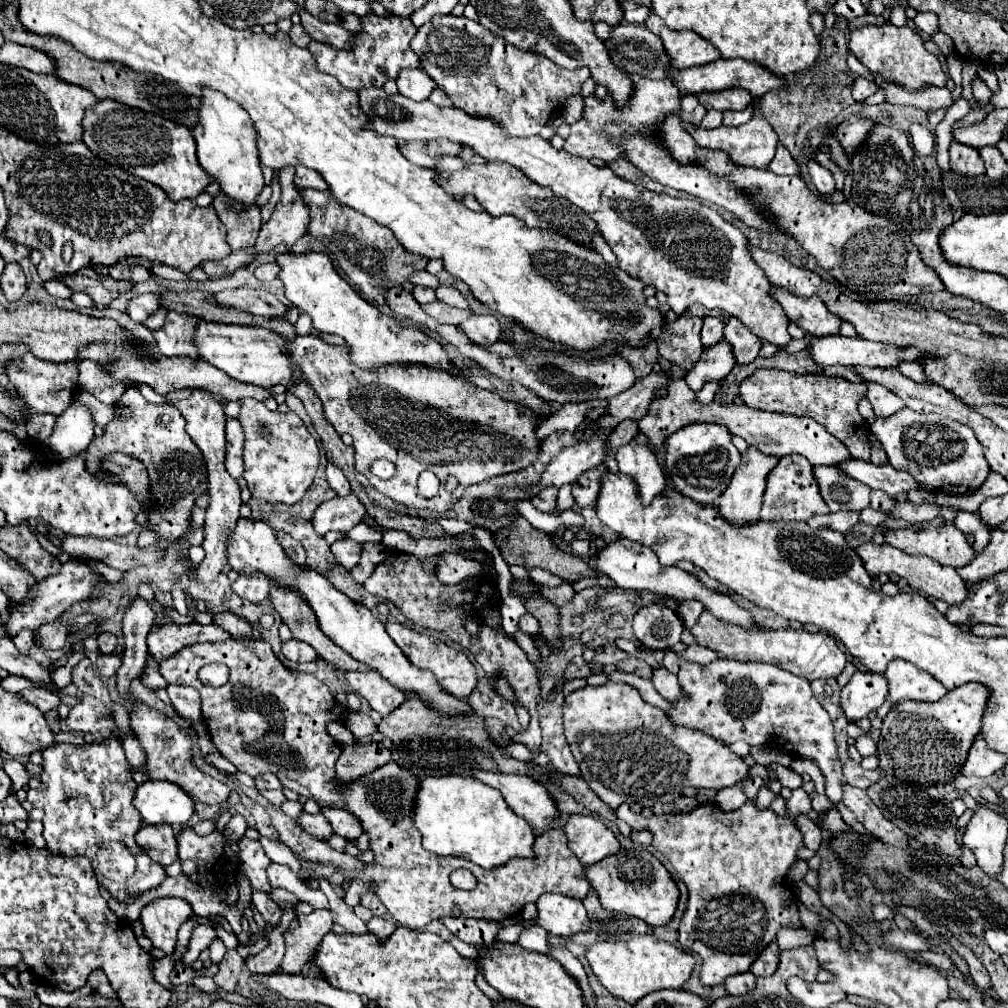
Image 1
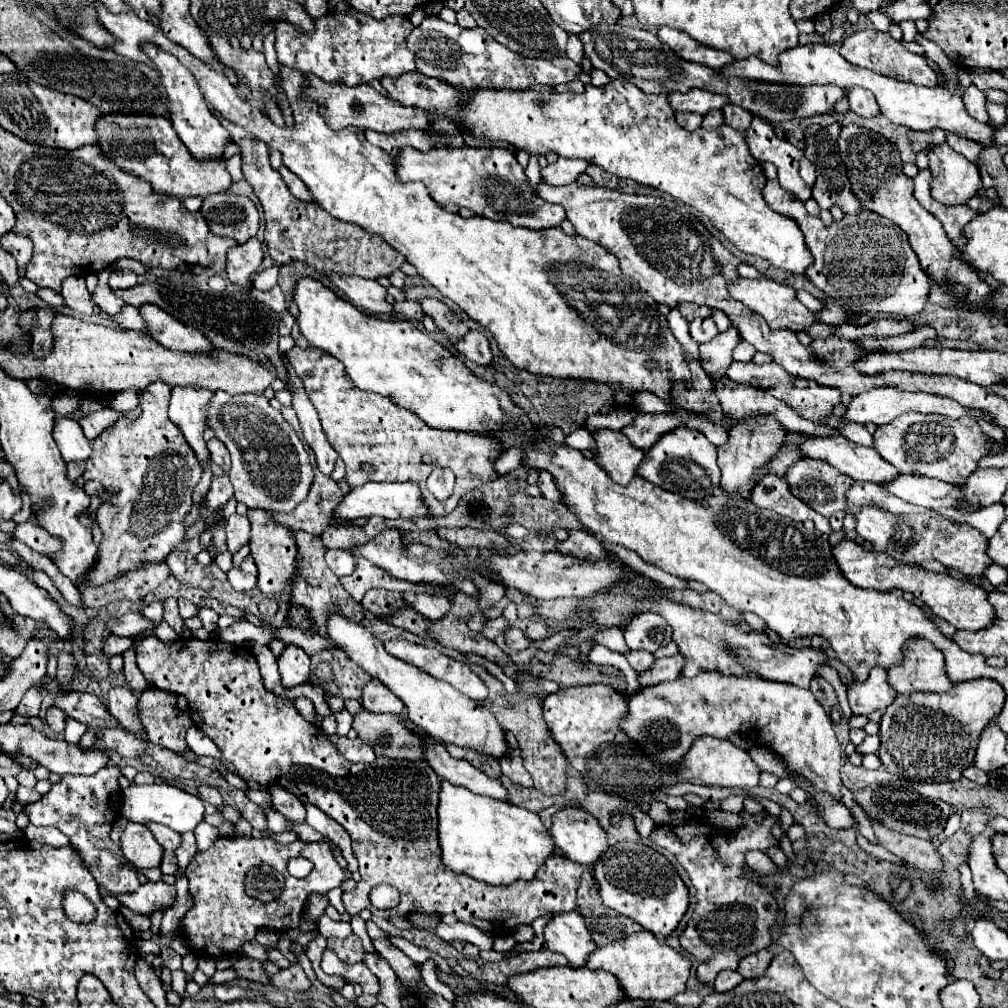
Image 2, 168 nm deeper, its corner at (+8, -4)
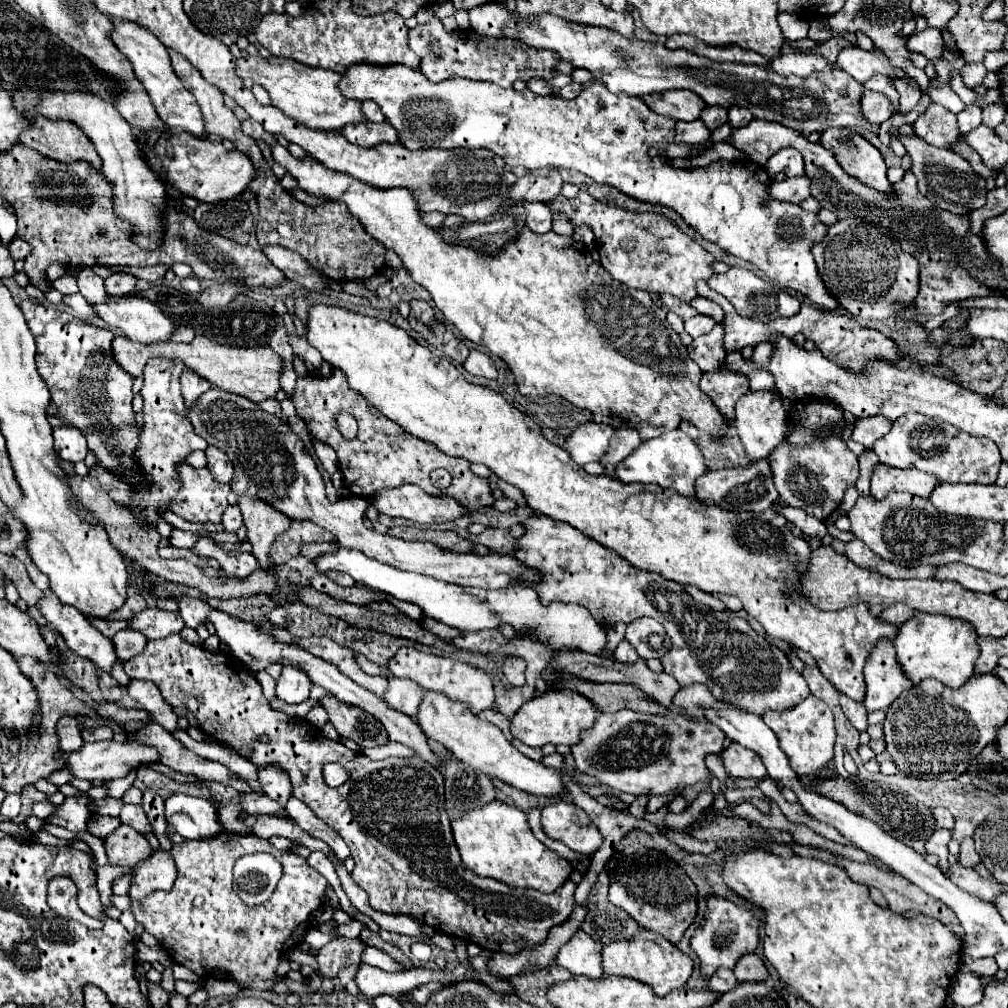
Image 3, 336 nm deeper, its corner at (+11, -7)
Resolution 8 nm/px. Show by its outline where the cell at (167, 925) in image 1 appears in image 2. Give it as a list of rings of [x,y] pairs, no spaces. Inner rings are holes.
[[[159,880],[159,882],[145,882],[131,894],[115,894],[115,896],[123,906],[131,908],[133,912],[151,916],[161,906],[173,904],[175,894],[177,894],[175,886],[165,884],[163,880]]]

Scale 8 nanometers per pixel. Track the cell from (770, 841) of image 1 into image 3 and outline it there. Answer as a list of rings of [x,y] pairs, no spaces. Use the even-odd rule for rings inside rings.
[[[710,895],[706,899],[706,919],[700,927],[696,927],[690,939],[690,949],[700,959],[700,973],[704,977],[712,977],[718,967],[732,969],[742,955],[754,953],[758,947],[758,923],[760,921],[744,905],[736,905],[730,899]]]

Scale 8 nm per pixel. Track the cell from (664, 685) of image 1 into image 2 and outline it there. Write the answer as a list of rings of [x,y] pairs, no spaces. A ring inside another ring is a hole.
[[[631,650],[631,652],[625,652],[625,658],[629,660],[629,664],[633,666],[633,670],[635,672],[645,672],[645,670],[649,670],[649,666],[655,662],[655,658],[653,658],[653,654],[649,654],[649,652],[645,652],[645,650]]]

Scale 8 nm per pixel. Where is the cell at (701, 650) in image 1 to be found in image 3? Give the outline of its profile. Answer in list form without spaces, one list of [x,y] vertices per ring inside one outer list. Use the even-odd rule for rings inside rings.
[[[554,653],[552,661],[550,661],[550,663],[546,665],[546,669],[542,671],[542,679],[544,679],[544,683],[546,683],[548,687],[550,687],[552,681],[554,681],[554,677],[550,675],[550,669],[566,671],[566,673],[570,673],[570,675],[574,675],[574,677],[582,677],[582,679],[586,679],[586,681],[596,681],[596,683],[630,683],[630,685],[638,687],[642,693],[646,693],[646,697],[650,697],[650,699],[662,703],[662,705],[668,709],[680,711],[680,709],[674,707],[672,703],[672,697],[674,697],[674,695],[678,693],[678,689],[680,689],[678,681],[676,681],[672,675],[668,675],[666,671],[656,673],[656,671],[648,669],[648,665],[646,665],[642,659],[638,659],[636,663],[618,663],[618,661],[614,661],[614,659],[606,659],[606,657],[600,657],[600,655],[592,655],[592,653]]]

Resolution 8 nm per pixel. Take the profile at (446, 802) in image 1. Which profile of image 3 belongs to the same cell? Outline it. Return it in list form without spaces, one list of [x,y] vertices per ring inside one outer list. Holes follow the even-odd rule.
[[[498,799],[452,821],[452,835],[462,863],[476,875],[498,879],[510,887],[550,893],[560,887],[572,871],[572,863],[540,843],[526,821],[524,811]]]

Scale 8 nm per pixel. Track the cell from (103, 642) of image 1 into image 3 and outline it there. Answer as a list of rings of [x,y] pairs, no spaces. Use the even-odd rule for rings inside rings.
[[[122,629],[114,635],[112,643],[114,643],[114,651],[116,651],[116,657],[124,663],[128,659],[132,659],[134,655],[138,655],[144,645],[146,645],[146,637],[140,633],[140,631],[130,631],[130,629]]]

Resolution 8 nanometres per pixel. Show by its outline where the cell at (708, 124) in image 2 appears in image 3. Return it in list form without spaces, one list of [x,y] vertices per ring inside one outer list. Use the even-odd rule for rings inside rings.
[[[718,105],[706,107],[706,111],[702,111],[702,117],[700,117],[700,119],[706,123],[706,127],[708,127],[710,131],[714,131],[716,127],[720,127],[720,125],[726,123],[728,111],[726,111],[724,107],[718,107]]]

